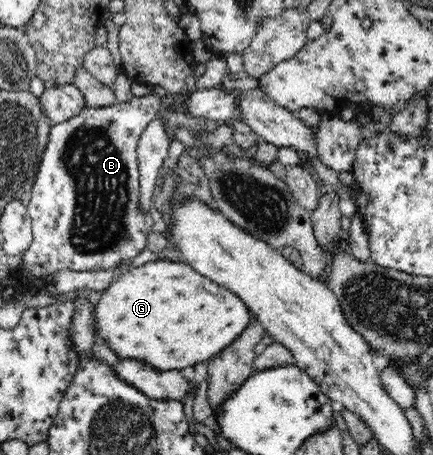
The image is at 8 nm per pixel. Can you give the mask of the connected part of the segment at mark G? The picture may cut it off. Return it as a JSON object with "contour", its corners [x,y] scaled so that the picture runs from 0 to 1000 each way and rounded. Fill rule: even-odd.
{"contour":[[[353,571],[346,578],[323,585],[323,589],[305,589],[298,596],[279,598],[266,620],[254,624],[254,631],[224,648],[217,662],[217,727],[226,745],[236,747],[270,782],[273,791],[300,789],[328,793],[367,815],[420,813],[430,804],[450,804],[460,796],[473,800],[503,776],[515,774],[559,730],[564,721],[577,712],[582,703],[582,686],[564,670],[564,662],[545,651],[545,644],[527,640],[522,633],[497,624],[490,615],[464,607],[441,582],[430,576],[370,574]]]}

